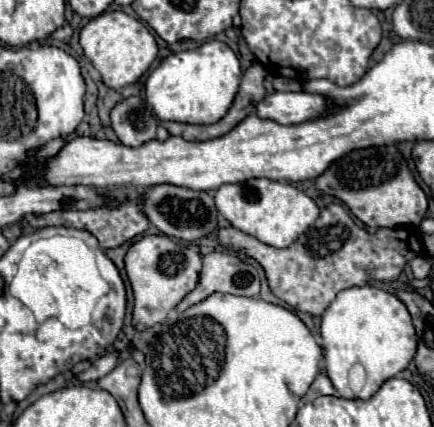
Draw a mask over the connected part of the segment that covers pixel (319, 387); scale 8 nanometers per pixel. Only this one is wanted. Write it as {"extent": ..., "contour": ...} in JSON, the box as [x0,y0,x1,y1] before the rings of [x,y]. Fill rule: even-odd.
{"extent":[303,375,337,403],"contour":[[[317,375],[317,379],[315,379],[313,385],[309,387],[309,391],[307,391],[307,395],[305,395],[303,401],[309,403],[309,401],[321,397],[321,395],[337,395],[337,391],[335,391],[335,387],[331,385],[331,381],[329,381],[327,375]]]}

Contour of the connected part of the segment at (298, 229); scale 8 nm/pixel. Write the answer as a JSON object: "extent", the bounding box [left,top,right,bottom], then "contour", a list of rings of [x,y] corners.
{"extent":[215,179,319,247],"contour":[[[249,179],[237,185],[221,185],[215,193],[215,205],[233,227],[273,247],[289,247],[319,217],[319,207],[311,197],[289,183],[269,179]]]}

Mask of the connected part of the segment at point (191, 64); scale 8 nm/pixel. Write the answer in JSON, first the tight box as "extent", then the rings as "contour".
{"extent":[145,41,241,125],"contour":[[[207,41],[197,49],[165,57],[147,77],[145,97],[161,121],[211,125],[229,111],[237,95],[241,75],[241,63],[233,49],[221,41]]]}

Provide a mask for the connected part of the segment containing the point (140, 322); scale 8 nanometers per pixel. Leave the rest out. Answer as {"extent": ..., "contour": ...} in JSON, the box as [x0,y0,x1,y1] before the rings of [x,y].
{"extent":[125,235,201,329],"contour":[[[145,235],[129,247],[125,255],[125,269],[135,293],[133,325],[137,329],[147,329],[165,321],[169,311],[197,287],[201,257],[193,255],[189,249],[181,249],[179,245],[165,243],[165,235]]]}

